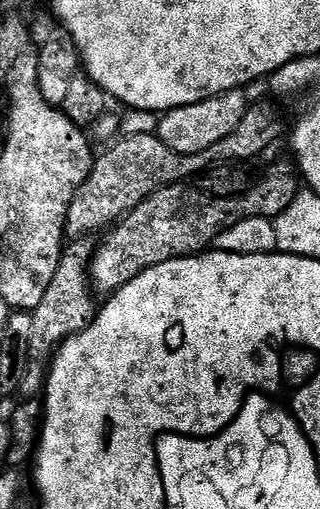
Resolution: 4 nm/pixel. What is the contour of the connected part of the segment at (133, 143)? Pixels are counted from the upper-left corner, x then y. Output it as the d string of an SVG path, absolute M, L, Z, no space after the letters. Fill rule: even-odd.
M259 103L256 107L255 104L248 106L237 129L229 137L222 138L217 145L201 153L177 153L162 143L158 134L120 138L111 145L116 147L109 148L100 159L98 156L92 162L91 176L85 185L81 185L81 189L77 189L67 214L67 235L94 236L97 231L106 232L154 191L186 184L194 180L191 179L194 175L202 176L211 168L220 167L222 163L250 164L250 159L257 158L262 151L269 150L278 141L282 131L283 123L279 120L278 109L271 103Z

